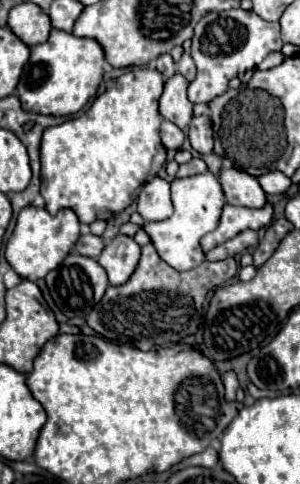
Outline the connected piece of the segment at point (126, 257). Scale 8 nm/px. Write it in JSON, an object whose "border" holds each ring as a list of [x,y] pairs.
{"border":[[[118,234],[100,254],[98,262],[108,272],[110,284],[120,286],[128,282],[132,272],[136,270],[136,264],[140,260],[140,246],[130,236]]]}

